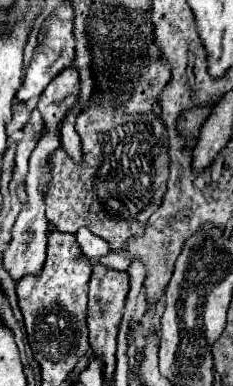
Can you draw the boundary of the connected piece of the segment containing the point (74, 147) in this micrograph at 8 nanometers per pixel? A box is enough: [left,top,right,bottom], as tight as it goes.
[60,113,84,163]

